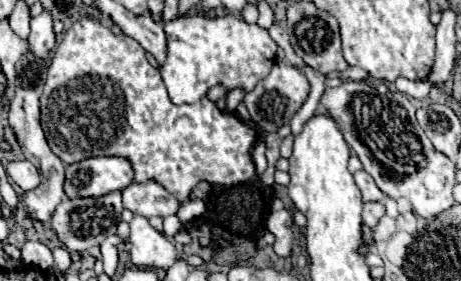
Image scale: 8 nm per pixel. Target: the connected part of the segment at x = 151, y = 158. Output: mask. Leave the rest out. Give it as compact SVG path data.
M85 16L81 20L77 20L63 36L63 42L59 44L51 64L49 64L49 74L47 74L47 82L45 82L45 90L43 90L43 96L41 96L41 126L43 126L43 132L47 136L47 142L49 142L49 148L53 150L55 156L59 156L63 162L67 164L73 164L73 162L79 162L79 160L85 160L85 158L91 158L91 156L123 156L127 160L131 160L133 164L133 170L135 170L135 182L147 182L147 180L155 180L159 182L167 192L171 192L177 200L187 200L191 190L197 186L197 182L201 180L207 180L209 184L219 184L219 186L233 186L233 184L241 184L241 182L247 182L249 178L255 176L255 164L251 160L251 148L253 148L253 142L257 140L257 132L247 126L237 114L233 112L223 112L215 106L215 102L211 102L207 96L203 96L197 104L173 104L169 100L169 94L167 94L167 88L161 80L161 74L159 74L159 68L151 66L145 58L145 50L141 48L139 42L135 42L133 38L129 38L127 34L113 34L109 28L105 28L101 22L97 22L95 18L91 16Z

